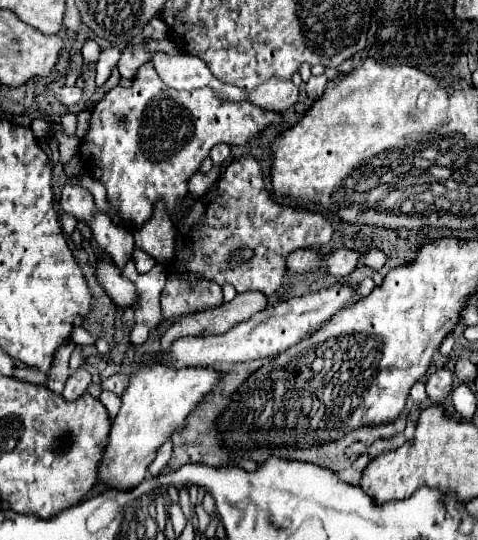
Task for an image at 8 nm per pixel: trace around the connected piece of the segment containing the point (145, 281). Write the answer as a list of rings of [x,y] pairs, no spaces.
[[[131,261],[123,267],[123,277],[135,283],[137,289],[137,303],[135,303],[135,327],[131,329],[131,343],[139,345],[145,343],[151,329],[155,329],[161,323],[161,309],[159,309],[159,297],[161,289],[165,285],[167,273],[165,269],[155,263],[155,267],[141,275],[135,269],[131,269]]]

